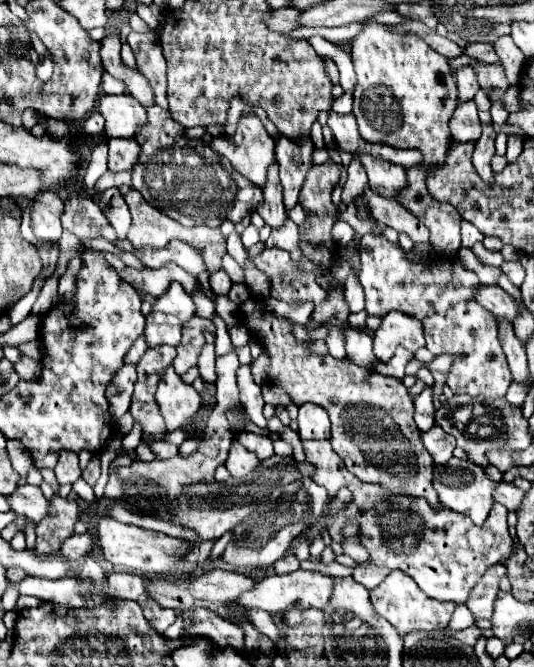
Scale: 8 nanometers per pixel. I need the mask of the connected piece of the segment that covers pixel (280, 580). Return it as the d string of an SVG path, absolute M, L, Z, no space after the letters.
M294 571L294 573L286 573L286 575L270 575L264 577L260 581L256 581L256 589L252 589L252 593L244 593L244 597L240 597L240 603L244 607L256 607L256 609L264 609L270 615L278 615L286 609L290 609L296 601L300 603L300 609L324 609L332 597L334 591L334 583L330 575L322 575L322 573L314 573L314 571Z

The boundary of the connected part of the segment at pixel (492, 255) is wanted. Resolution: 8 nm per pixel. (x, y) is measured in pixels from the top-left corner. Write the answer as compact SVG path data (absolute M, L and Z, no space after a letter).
M476 243L476 245L472 247L472 251L474 251L474 255L476 255L484 265L500 267L500 265L504 263L504 257L502 257L500 251L490 251L490 249L486 249L482 243Z

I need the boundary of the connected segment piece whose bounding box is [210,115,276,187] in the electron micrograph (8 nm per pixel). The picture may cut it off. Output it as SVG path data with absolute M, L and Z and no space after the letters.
M254 115L242 117L240 123L238 123L236 133L234 133L232 137L224 137L224 135L222 135L222 137L214 137L214 139L210 141L210 147L212 147L214 153L226 157L226 159L232 163L232 167L234 167L240 175L244 175L248 181L252 181L252 183L258 185L258 187L264 187L264 185L266 185L268 167L276 161L276 159L274 159L276 141L268 135L268 131L264 129L264 125L260 123L258 117L254 117Z

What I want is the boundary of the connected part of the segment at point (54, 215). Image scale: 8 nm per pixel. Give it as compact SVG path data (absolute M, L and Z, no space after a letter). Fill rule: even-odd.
M48 191L44 197L36 199L36 209L32 213L32 231L38 239L48 239L48 241L58 241L62 233L60 225L60 215L64 211L64 201L54 193Z

